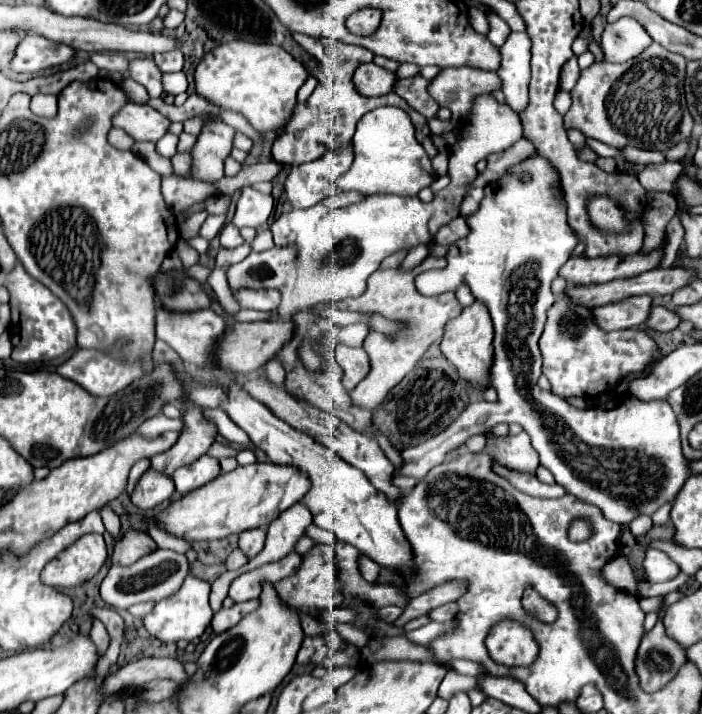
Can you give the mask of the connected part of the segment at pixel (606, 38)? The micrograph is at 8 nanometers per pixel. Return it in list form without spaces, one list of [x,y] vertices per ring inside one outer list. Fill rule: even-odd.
[[[622,17],[616,23],[608,23],[604,27],[600,49],[604,53],[604,61],[624,63],[638,57],[650,43],[652,37],[646,33],[644,27],[640,27],[636,19]]]

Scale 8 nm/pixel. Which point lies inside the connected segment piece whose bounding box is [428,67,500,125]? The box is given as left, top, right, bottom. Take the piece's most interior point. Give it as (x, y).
(454, 87)

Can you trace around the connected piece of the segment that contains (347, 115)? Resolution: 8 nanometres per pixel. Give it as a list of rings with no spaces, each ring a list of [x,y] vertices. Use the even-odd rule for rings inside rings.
[[[292,33],[294,41],[306,51],[310,53],[320,65],[322,65],[322,71],[326,75],[326,79],[332,79],[330,83],[330,97],[326,99],[326,103],[318,109],[318,121],[308,125],[306,129],[302,131],[296,131],[296,133],[288,133],[284,131],[282,135],[276,137],[274,145],[272,145],[272,157],[278,161],[278,163],[306,163],[306,161],[312,161],[312,159],[318,159],[322,157],[324,151],[328,149],[338,149],[340,145],[344,143],[350,143],[352,141],[352,135],[354,135],[354,129],[356,129],[356,123],[360,121],[360,117],[376,107],[382,107],[382,105],[392,105],[392,107],[400,107],[404,109],[410,119],[412,119],[412,125],[416,127],[416,137],[420,141],[420,145],[424,147],[424,151],[428,153],[428,157],[434,157],[438,153],[438,149],[434,147],[432,143],[432,133],[428,129],[428,123],[426,119],[414,111],[402,97],[398,97],[396,93],[388,93],[388,95],[382,95],[382,97],[364,97],[360,95],[354,85],[352,85],[352,73],[356,71],[356,67],[360,63],[366,63],[366,61],[372,61],[374,55],[372,51],[364,49],[364,47],[356,47],[356,45],[348,45],[348,43],[338,43],[338,41],[332,41],[332,39],[318,39],[318,37],[308,37],[308,35],[300,35],[300,33]]]

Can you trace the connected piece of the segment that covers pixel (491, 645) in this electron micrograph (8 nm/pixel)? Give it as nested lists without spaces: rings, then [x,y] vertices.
[[[518,619],[498,621],[488,637],[488,653],[498,665],[506,667],[528,667],[536,661],[540,645],[534,639],[528,625]]]

